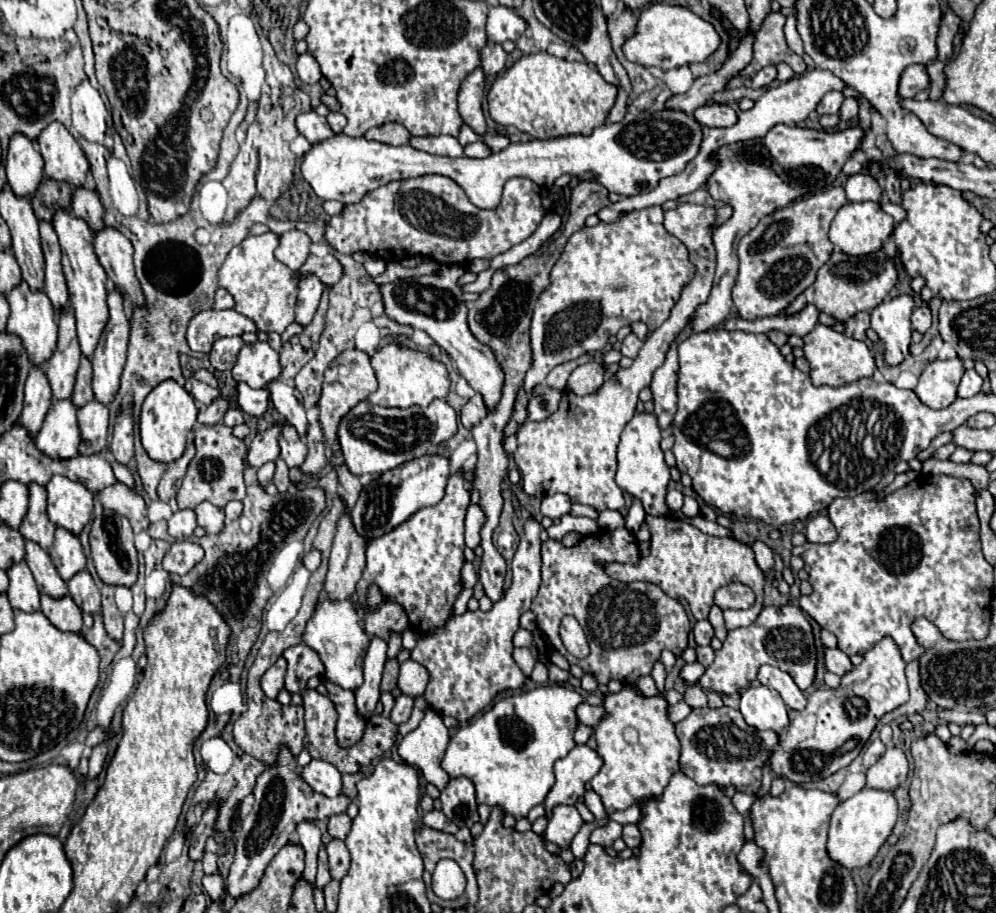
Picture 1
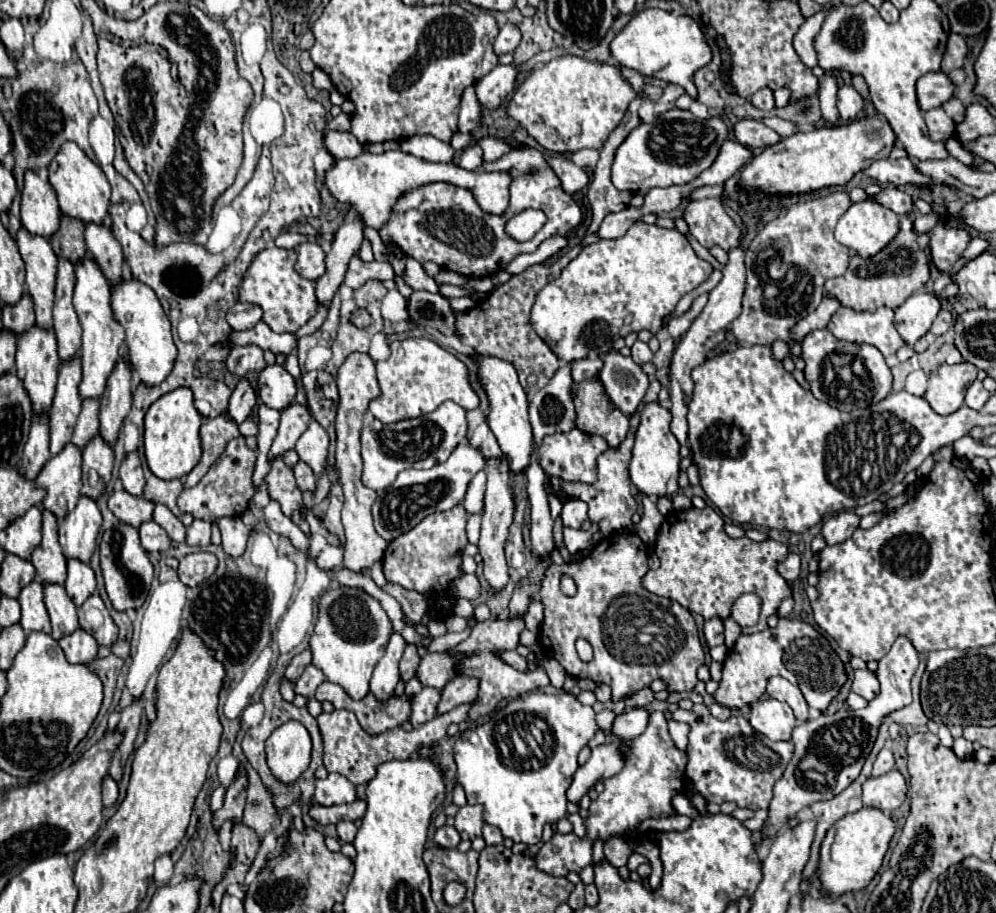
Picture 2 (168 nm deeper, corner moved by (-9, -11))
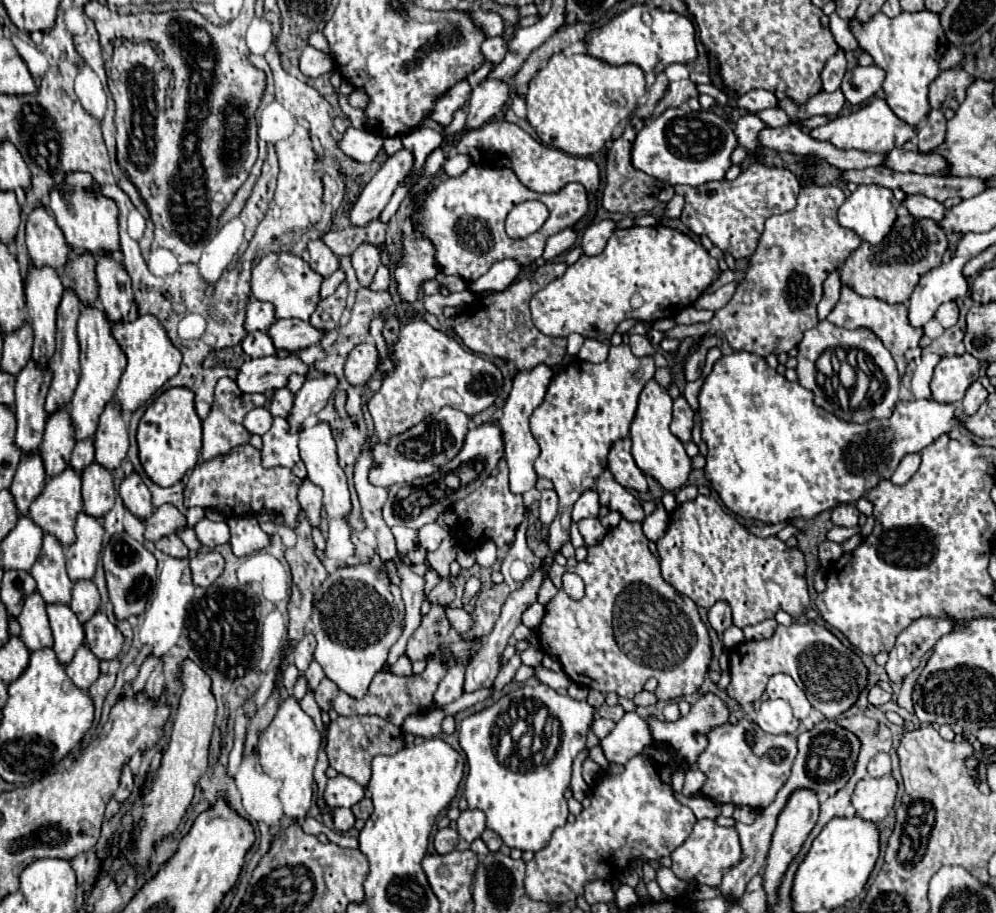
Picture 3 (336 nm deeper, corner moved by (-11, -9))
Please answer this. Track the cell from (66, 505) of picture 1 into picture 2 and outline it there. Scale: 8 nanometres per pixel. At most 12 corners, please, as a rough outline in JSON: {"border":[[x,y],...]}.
{"border":[[81,495],[59,521],[67,557],[89,563],[101,529],[101,511]]}

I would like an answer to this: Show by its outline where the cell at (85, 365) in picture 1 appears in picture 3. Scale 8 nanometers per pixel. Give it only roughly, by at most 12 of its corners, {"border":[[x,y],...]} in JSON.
{"border":[[93,439],[75,443],[71,467],[81,473],[93,463]]}

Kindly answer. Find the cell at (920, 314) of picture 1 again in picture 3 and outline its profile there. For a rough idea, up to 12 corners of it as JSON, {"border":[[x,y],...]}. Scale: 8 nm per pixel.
{"border":[[955,301],[943,303],[935,317],[943,327],[953,327],[959,319]]}

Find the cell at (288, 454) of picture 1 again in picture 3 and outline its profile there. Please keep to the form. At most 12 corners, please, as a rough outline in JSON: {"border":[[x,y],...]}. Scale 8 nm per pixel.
{"border":[[305,479],[299,503],[311,527],[321,523],[319,487]]}

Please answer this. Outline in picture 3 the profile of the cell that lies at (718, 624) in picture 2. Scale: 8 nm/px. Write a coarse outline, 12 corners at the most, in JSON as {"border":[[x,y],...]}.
{"border":[[717,601],[709,609],[709,623],[721,635],[731,627],[731,607]]}

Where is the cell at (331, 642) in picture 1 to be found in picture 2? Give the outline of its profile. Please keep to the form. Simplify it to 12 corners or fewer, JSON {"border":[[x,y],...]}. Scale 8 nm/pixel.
{"border":[[351,587],[319,601],[313,665],[351,699],[369,693],[391,621]]}

